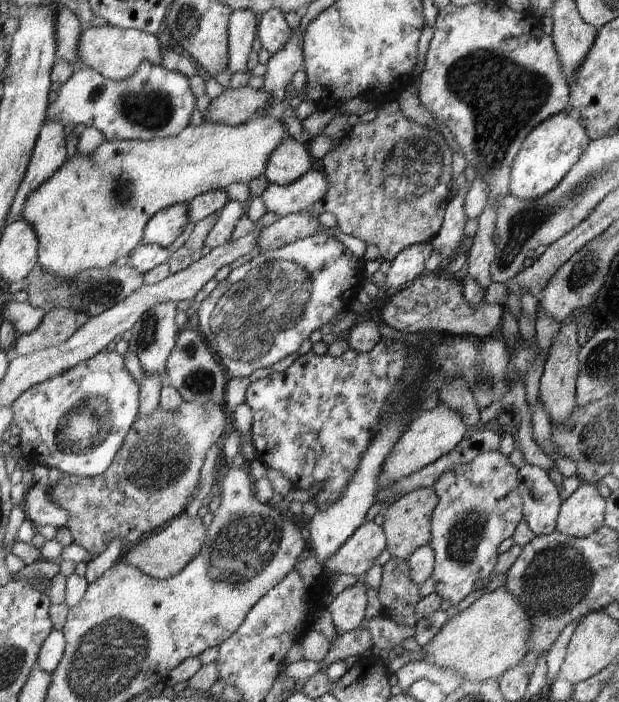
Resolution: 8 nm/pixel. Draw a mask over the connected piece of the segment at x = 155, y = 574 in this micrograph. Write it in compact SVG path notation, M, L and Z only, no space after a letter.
M184 512L170 520L164 528L142 538L130 552L123 553L119 559L152 578L158 580L172 578L176 574L180 574L196 558L196 554L200 552L200 548L206 540L206 529L200 517L190 518Z

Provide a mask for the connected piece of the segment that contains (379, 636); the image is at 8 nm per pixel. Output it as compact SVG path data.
M384 616L363 621L361 626L366 627L371 634L372 653L388 652L394 646L398 646L402 640L412 638L416 632L416 626L398 626Z

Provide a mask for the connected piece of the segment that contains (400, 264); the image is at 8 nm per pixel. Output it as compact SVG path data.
M423 242L409 246L400 251L392 260L385 284L387 287L398 288L418 278L424 272L424 266L430 254L432 254L432 242Z

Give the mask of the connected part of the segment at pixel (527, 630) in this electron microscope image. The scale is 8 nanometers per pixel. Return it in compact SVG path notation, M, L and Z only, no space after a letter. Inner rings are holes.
M502 586L495 591L483 594L472 605L464 611L460 611L444 623L439 632L420 648L420 652L415 658L420 657L422 662L434 664L438 668L446 670L456 670L460 672L463 682L484 681L490 678L502 676L508 668L516 666L530 650L528 638L532 634L532 618L524 612L520 602Z

